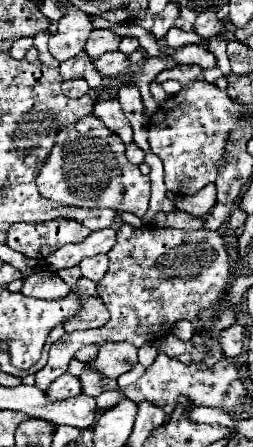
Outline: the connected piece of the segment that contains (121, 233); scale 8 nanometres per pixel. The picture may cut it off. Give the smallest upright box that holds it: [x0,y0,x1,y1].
[36,224,230,390]

